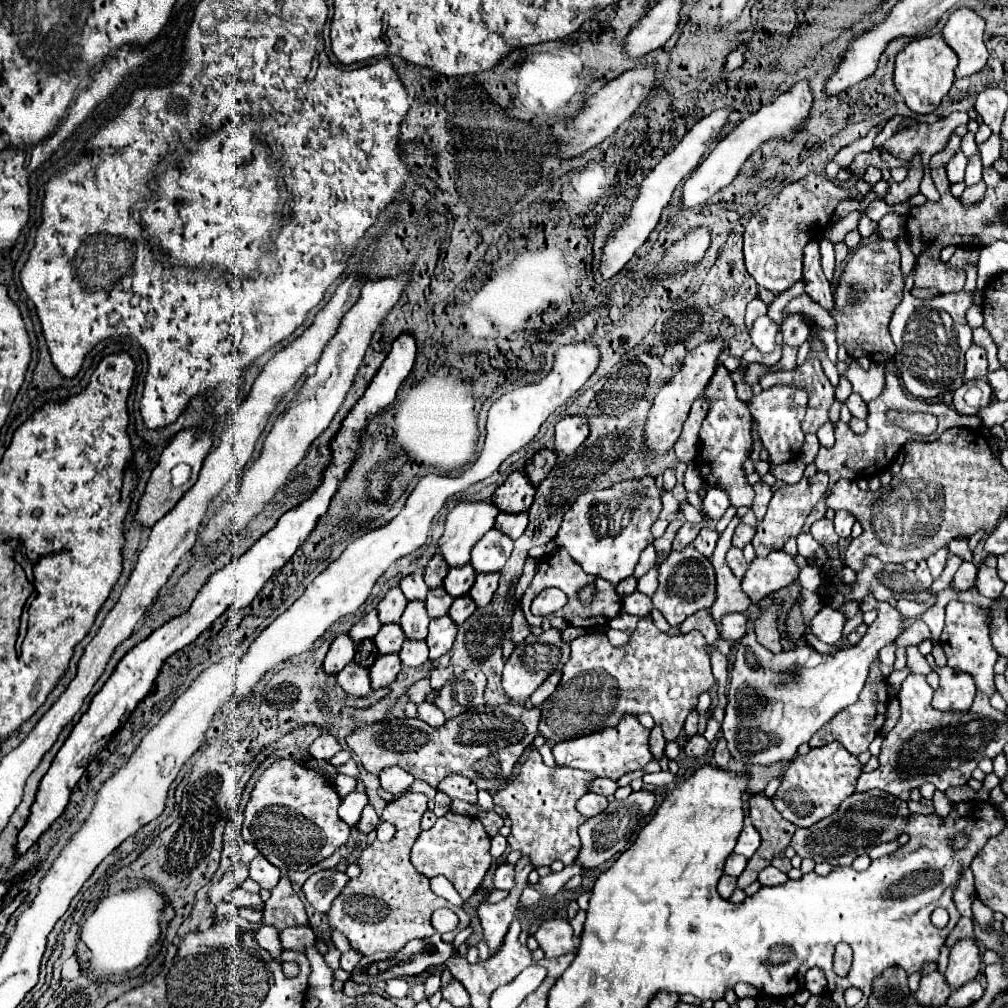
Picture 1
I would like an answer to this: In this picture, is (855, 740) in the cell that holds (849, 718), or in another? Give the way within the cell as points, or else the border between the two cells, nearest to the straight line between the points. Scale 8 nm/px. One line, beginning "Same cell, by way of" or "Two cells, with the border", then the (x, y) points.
Same cell, by way of (853, 729)

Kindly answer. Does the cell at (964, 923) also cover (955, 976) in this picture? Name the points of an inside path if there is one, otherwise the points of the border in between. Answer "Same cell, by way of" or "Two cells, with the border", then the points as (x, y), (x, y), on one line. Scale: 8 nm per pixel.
Two cells, with the border (950, 949), (959, 940), (968, 937), (974, 937)

